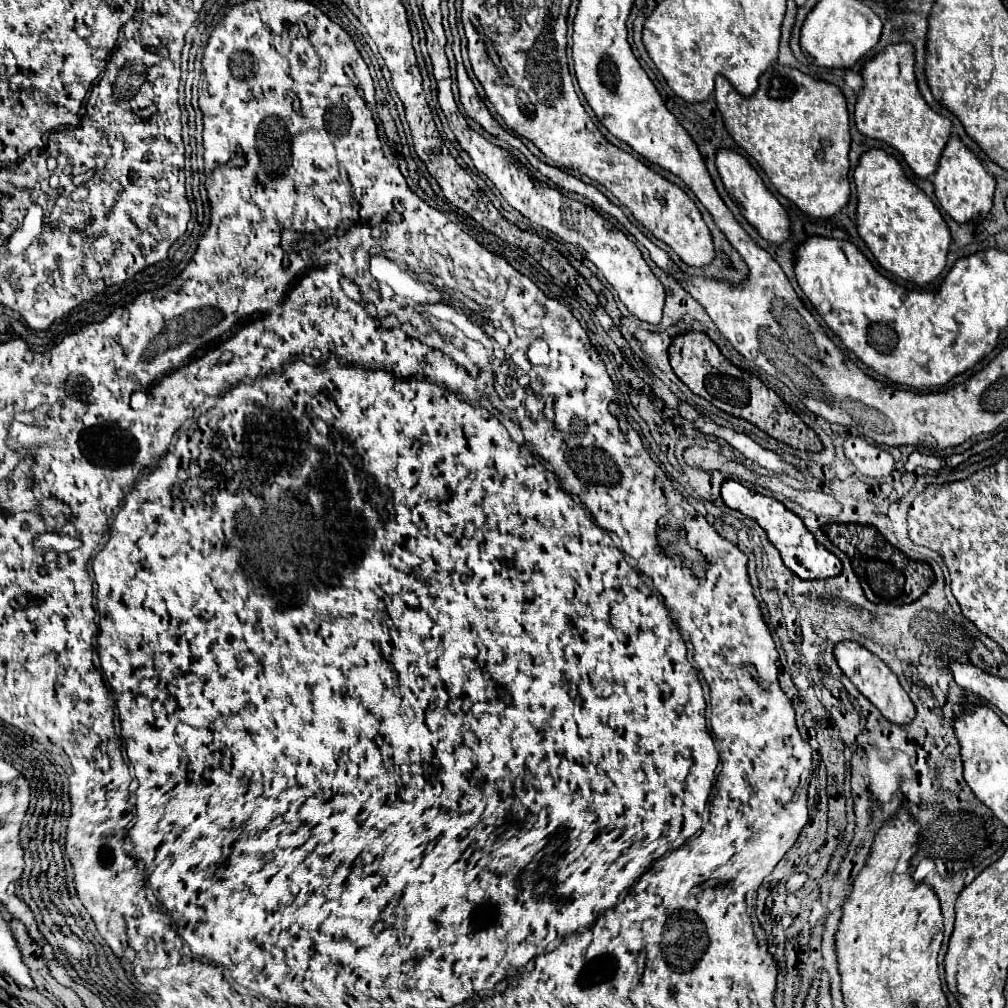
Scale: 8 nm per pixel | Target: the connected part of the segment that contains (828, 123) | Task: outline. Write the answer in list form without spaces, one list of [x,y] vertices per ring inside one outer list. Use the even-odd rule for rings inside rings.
[[[771,64],[761,80],[759,88],[753,96],[739,96],[729,80],[723,76],[717,76],[715,80],[715,100],[717,108],[723,116],[725,128],[731,134],[731,138],[737,142],[739,148],[743,148],[767,174],[767,178],[773,182],[777,192],[785,198],[789,198],[801,212],[813,216],[813,218],[829,218],[837,214],[847,202],[849,202],[849,112],[847,102],[841,90],[835,84],[811,78],[795,68]]]

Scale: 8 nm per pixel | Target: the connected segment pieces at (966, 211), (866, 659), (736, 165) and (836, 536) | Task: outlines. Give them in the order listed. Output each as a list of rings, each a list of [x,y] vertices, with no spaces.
[[[953,136],[939,160],[939,168],[933,178],[935,196],[941,204],[941,208],[959,224],[969,222],[977,216],[985,216],[991,210],[993,192],[995,192],[995,178],[981,166],[977,156],[957,138]]]
[[[839,642],[835,646],[835,658],[839,662],[839,668],[843,670],[843,674],[855,684],[855,688],[871,700],[873,706],[879,708],[879,712],[893,724],[909,724],[915,718],[915,706],[911,702],[911,698],[907,696],[907,692],[903,690],[903,686],[899,684],[897,676],[887,668],[887,664],[871,654],[865,646],[857,644],[857,642]]]
[[[719,150],[717,152],[717,170],[723,180],[723,186],[731,200],[741,208],[741,214],[747,218],[747,222],[773,246],[781,246],[789,234],[791,234],[791,222],[787,216],[787,210],[779,204],[779,200],[767,190],[763,180],[759,178],[757,170],[737,152],[733,150]]]
[[[831,524],[831,526],[827,526],[827,536],[831,538],[831,542],[839,550],[843,550],[849,556],[849,560],[851,560],[851,564],[853,564],[859,580],[861,580],[863,592],[865,592],[867,600],[871,600],[871,602],[891,602],[895,606],[909,604],[911,600],[915,602],[917,598],[921,598],[927,592],[927,588],[935,580],[935,576],[931,576],[933,570],[931,570],[929,564],[913,562],[907,556],[903,556],[897,548],[893,548],[879,534],[879,530],[875,526]]]

